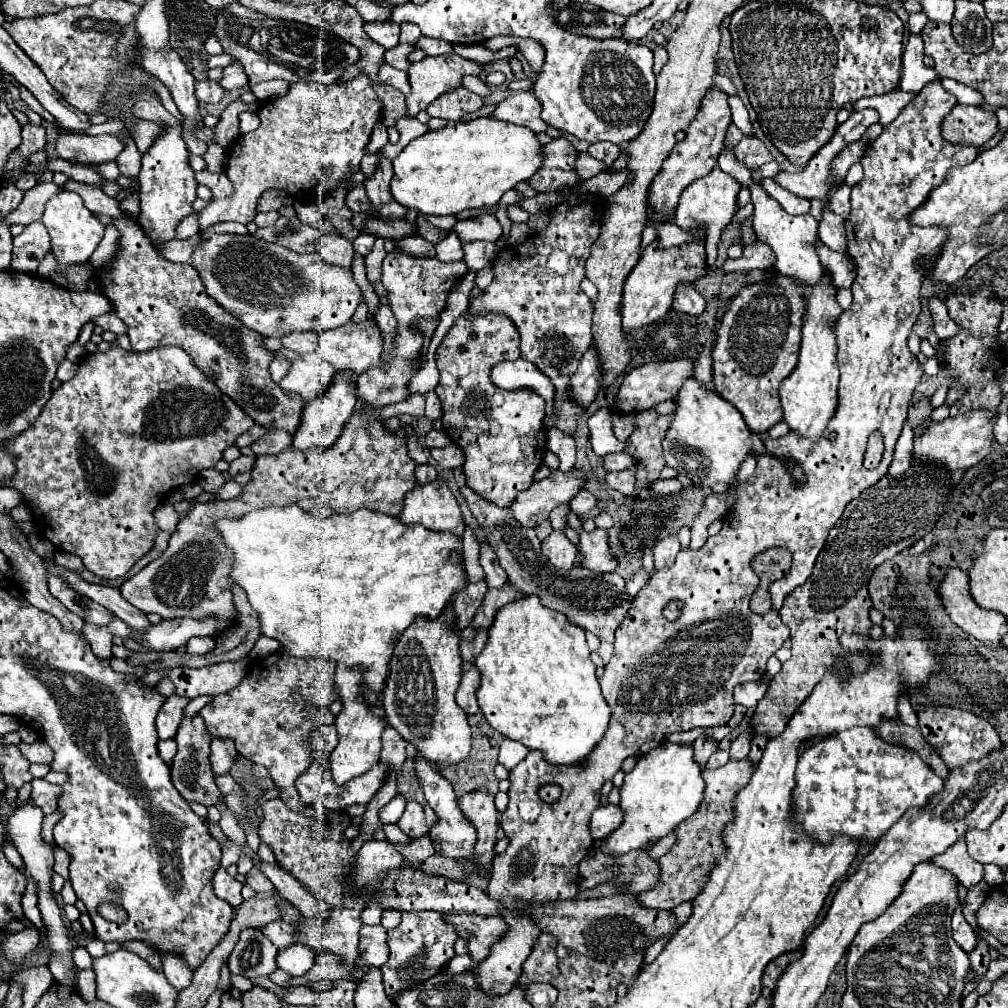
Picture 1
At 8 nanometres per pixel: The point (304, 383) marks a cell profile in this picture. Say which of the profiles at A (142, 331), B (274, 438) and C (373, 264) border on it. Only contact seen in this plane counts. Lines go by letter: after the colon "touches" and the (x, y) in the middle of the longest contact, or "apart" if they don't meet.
A: touches (291, 391)
B: apart
C: apart

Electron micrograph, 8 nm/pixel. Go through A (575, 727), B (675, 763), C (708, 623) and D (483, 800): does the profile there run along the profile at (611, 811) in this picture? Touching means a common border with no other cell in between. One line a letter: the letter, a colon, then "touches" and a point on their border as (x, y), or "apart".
A: apart
B: touches (618, 826)
C: touches (589, 825)
D: apart

